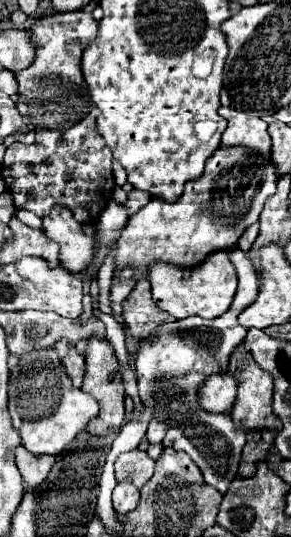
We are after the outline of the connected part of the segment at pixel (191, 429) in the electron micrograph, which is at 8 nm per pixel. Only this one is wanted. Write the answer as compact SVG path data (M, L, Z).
M237 246L233 250L227 250L227 254L239 274L239 288L231 308L223 316L213 320L191 316L157 326L157 330L153 330L153 334L147 338L149 346L143 348L143 352L137 352L135 362L141 400L153 408L155 418L165 420L169 426L163 444L187 452L201 468L205 482L217 488L221 494L225 494L229 484L237 478L245 432L233 424L231 416L209 414L201 410L201 406L197 404L197 388L207 376L227 370L231 352L245 340L247 334L245 328L237 324L237 316L241 314L241 310L245 310L245 306L251 306L257 300L259 290L259 280L247 254Z

